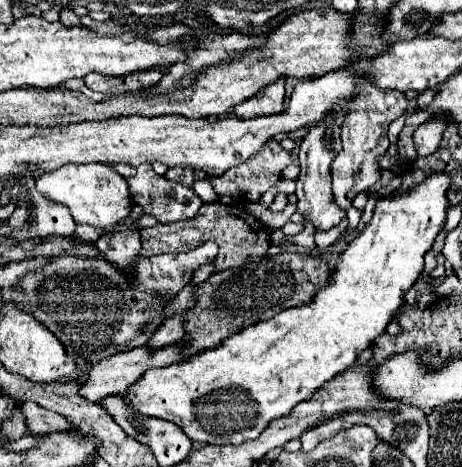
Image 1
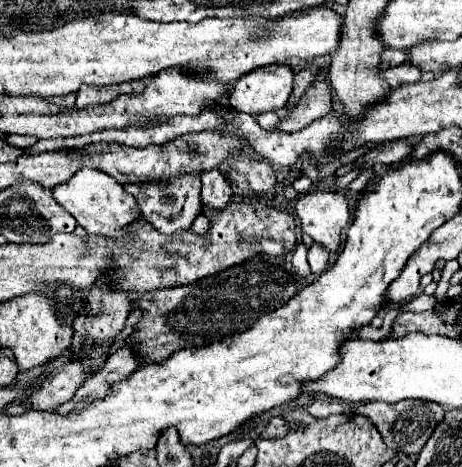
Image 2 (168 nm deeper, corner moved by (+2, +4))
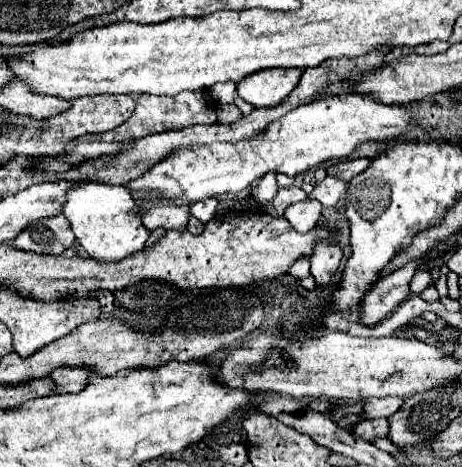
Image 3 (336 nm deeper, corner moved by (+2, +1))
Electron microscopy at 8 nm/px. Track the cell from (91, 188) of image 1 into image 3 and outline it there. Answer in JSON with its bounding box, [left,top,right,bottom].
[64,181,150,263]

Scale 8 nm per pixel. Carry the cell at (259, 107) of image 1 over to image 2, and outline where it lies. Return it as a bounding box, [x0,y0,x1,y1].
[230,64,292,116]

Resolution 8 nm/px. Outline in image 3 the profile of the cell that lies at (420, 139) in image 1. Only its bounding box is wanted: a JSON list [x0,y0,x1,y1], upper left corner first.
[326,159,370,183]

